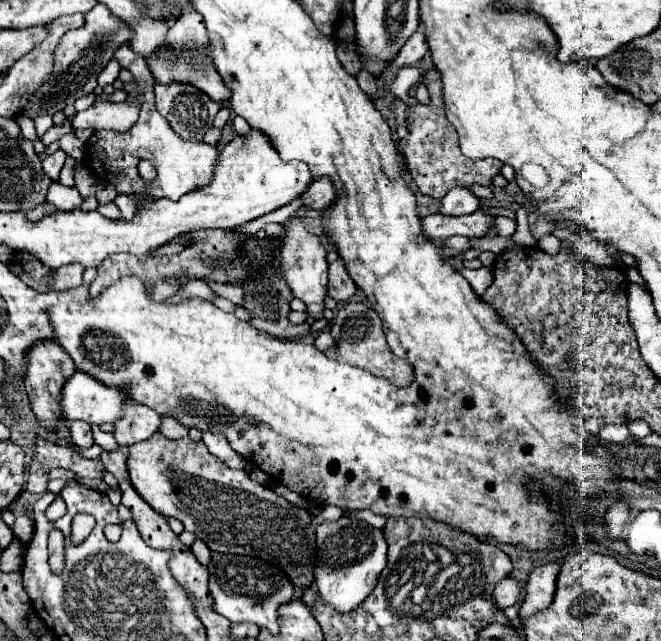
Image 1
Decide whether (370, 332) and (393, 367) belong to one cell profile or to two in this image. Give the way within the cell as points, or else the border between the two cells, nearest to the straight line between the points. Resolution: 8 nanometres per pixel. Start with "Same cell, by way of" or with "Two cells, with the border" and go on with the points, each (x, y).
Same cell, by way of (370, 355)

